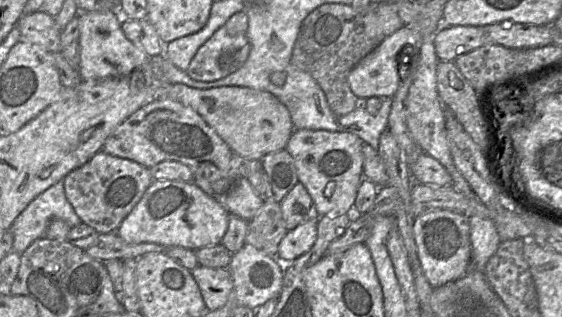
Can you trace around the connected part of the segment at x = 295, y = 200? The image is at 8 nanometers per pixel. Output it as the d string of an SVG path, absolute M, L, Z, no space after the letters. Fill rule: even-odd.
M300 182L280 202L280 207L288 231L304 222L319 219L311 196Z

